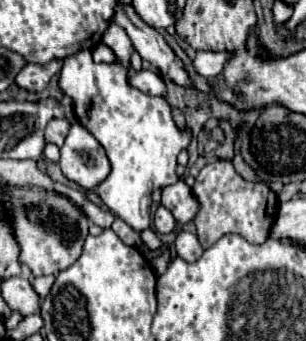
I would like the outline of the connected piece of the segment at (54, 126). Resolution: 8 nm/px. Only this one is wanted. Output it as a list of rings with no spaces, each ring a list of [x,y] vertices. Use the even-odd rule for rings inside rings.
[[[53,118],[53,120],[47,124],[47,130],[45,130],[45,142],[63,146],[63,140],[65,140],[65,136],[69,134],[69,128],[71,128],[71,124],[69,124],[67,120],[63,120],[63,118]]]

